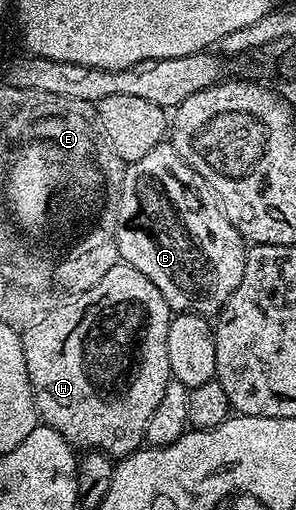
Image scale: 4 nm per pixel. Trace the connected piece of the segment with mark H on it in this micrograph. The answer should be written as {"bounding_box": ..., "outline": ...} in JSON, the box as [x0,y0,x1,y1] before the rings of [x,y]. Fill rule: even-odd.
{"bounding_box":[19,261,174,457],"outline":[[[123,261],[114,264],[110,271],[92,288],[86,289],[73,298],[69,303],[64,303],[61,307],[46,312],[44,316],[40,315],[29,327],[23,328],[19,332],[22,353],[26,357],[26,373],[32,382],[32,396],[36,402],[36,414],[39,422],[45,427],[62,433],[62,437],[73,449],[95,449],[113,457],[133,455],[135,451],[139,451],[141,447],[145,446],[146,425],[150,425],[150,417],[154,417],[154,409],[158,409],[158,405],[162,401],[162,393],[166,393],[166,385],[172,379],[170,357],[166,353],[166,337],[170,333],[174,312],[171,307],[166,305],[166,297],[162,297],[162,293],[158,293],[158,285],[154,285],[154,281],[150,281],[150,277],[138,273],[138,269],[134,269]]]}

